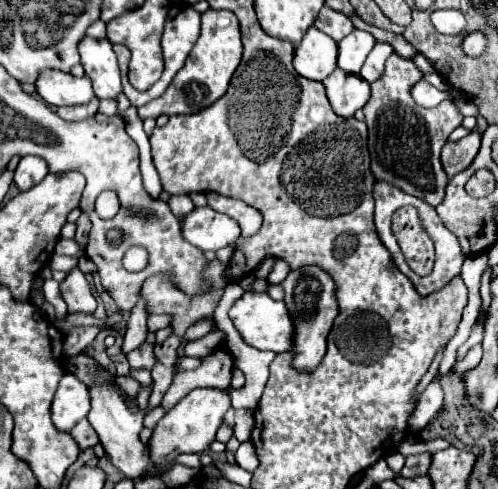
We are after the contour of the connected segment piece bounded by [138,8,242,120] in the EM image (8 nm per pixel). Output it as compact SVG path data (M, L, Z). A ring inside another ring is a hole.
M206 10L202 14L202 34L194 44L192 52L186 58L184 68L174 76L172 84L164 92L164 96L148 102L146 106L138 108L142 120L158 118L160 114L194 114L210 104L214 104L222 94L226 94L230 78L242 60L242 42L240 42L240 26L238 18L230 10Z

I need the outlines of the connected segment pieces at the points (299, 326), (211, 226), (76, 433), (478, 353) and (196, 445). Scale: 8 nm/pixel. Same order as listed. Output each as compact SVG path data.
M304 266L300 270L292 270L284 286L284 304L290 312L290 318L294 322L294 358L292 368L300 372L312 372L326 354L326 336L334 324L334 318L338 316L338 304L334 296L334 282L332 278L320 268L320 266Z
M202 206L184 218L182 234L190 244L198 246L200 250L216 252L232 244L242 234L242 230L238 222L234 222L230 216L216 212L210 206Z
M88 420L78 422L78 426L74 426L74 430L72 430L72 436L74 436L74 440L80 444L82 450L98 444L98 436L94 434L94 428L90 426Z
M476 344L474 348L468 350L466 358L454 366L454 372L456 372L456 374L464 374L464 370L472 370L472 368L480 362L480 358L482 358L482 346Z
M196 388L186 398L182 398L166 416L156 424L152 430L150 446L150 460L154 466L166 464L168 470L174 466L178 454L190 452L206 452L208 446L216 440L216 430L222 424L226 410L230 408L228 390L212 390L212 388Z

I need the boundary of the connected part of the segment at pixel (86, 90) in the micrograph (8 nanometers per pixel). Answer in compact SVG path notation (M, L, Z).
M42 70L42 74L38 74L36 92L48 104L54 104L54 106L86 104L94 98L92 84L86 76L76 78L60 70Z

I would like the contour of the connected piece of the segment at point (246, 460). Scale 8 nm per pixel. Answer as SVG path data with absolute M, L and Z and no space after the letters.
M250 440L241 443L235 453L237 464L243 469L252 473L259 465L259 460L256 456L257 455L254 449L254 445Z

